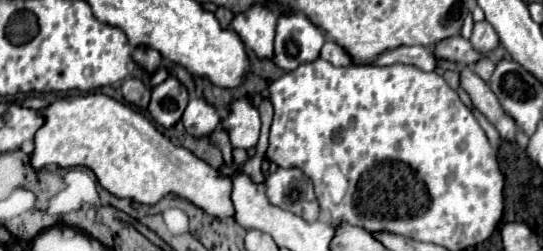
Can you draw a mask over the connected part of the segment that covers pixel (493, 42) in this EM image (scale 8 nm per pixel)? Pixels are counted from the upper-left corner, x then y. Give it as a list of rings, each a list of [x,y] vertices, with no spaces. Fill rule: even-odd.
[[[483,20],[483,22],[473,24],[473,34],[471,34],[469,42],[477,52],[487,54],[499,46],[499,36],[493,30],[493,26],[487,20]]]

